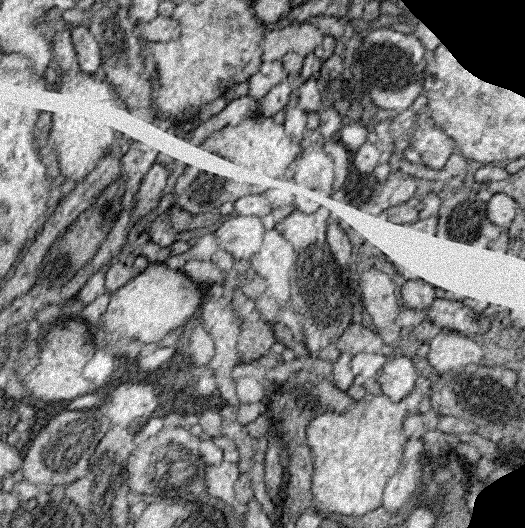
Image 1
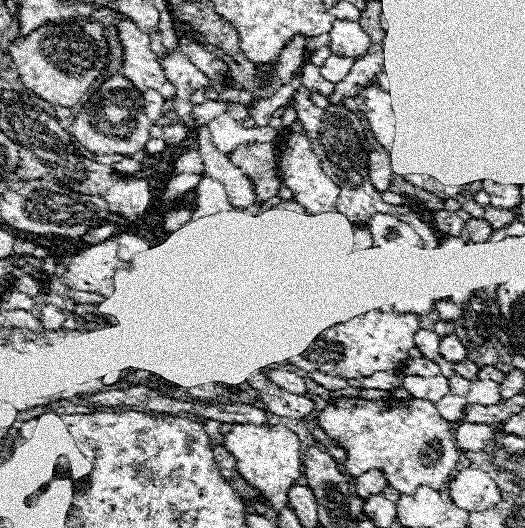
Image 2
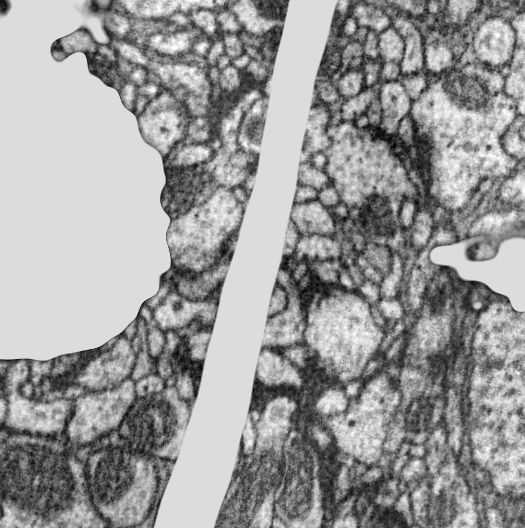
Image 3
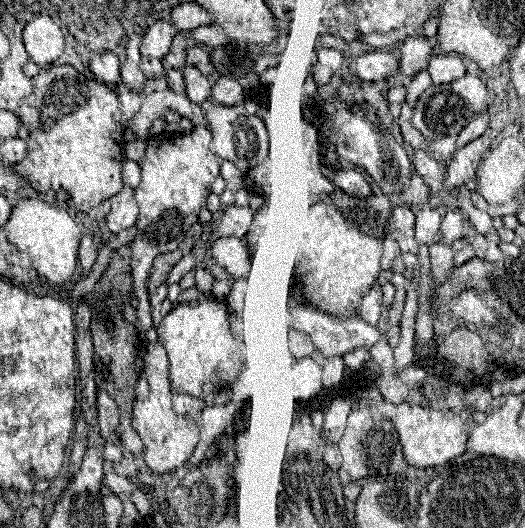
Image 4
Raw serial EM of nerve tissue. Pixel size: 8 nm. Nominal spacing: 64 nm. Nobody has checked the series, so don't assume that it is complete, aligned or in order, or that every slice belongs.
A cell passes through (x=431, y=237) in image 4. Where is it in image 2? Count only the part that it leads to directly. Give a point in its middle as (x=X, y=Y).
(x=332, y=67)

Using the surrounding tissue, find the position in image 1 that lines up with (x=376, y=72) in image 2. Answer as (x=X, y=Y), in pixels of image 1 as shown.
(x=396, y=333)

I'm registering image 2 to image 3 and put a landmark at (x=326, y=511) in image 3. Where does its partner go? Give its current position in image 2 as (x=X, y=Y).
(x=22, y=232)

